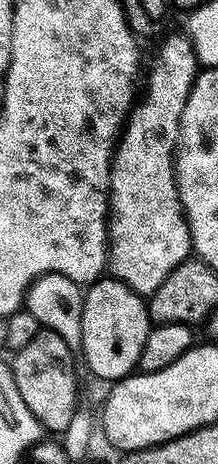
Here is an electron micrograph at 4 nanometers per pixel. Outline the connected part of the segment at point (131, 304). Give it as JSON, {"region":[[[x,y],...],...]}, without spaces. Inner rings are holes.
{"region":[[[100,278],[86,289],[83,314],[81,354],[87,368],[99,380],[114,382],[132,375],[138,369],[145,338],[152,330],[144,297],[114,278]]]}

